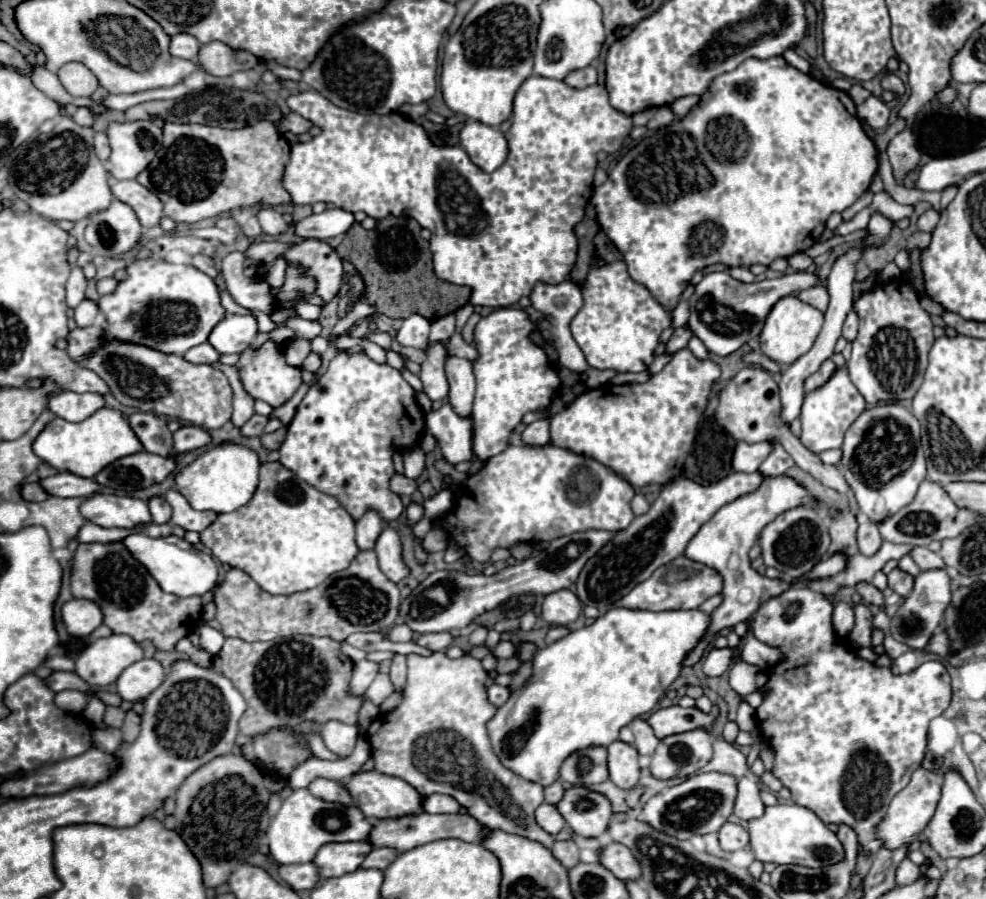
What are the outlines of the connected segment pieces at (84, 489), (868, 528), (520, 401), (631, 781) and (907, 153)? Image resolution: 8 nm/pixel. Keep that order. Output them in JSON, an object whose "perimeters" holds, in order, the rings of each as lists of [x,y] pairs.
{"perimeters":[[[[67,471],[57,473],[49,479],[41,479],[41,485],[57,497],[91,497],[101,489],[95,479],[85,479]]],[[[863,519],[859,523],[859,531],[857,531],[857,545],[859,545],[859,551],[867,557],[875,555],[881,545],[883,545],[883,539],[879,535],[879,529],[877,529],[877,523],[869,521],[869,519]]],[[[497,309],[475,325],[473,339],[477,349],[477,359],[473,363],[473,373],[477,381],[475,405],[473,405],[473,451],[477,459],[489,459],[499,455],[509,441],[511,431],[517,427],[523,416],[529,412],[543,411],[551,405],[561,390],[561,379],[555,368],[549,365],[543,347],[531,341],[531,331],[535,329],[527,311],[523,309]]],[[[613,741],[609,747],[609,775],[611,781],[621,789],[631,789],[639,781],[639,753],[633,745],[623,741]]],[[[907,127],[905,131],[897,133],[887,147],[887,155],[889,161],[893,165],[893,175],[897,181],[901,181],[909,171],[913,171],[919,163],[919,149],[915,145],[915,137],[911,127]]]]}

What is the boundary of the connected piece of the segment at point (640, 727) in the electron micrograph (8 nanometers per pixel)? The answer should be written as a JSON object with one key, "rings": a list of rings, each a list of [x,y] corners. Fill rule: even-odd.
{"rings":[[[637,717],[637,719],[631,721],[631,731],[635,735],[635,747],[637,747],[637,751],[641,755],[651,755],[655,751],[657,743],[659,743],[659,739],[655,737],[651,725],[645,719]]]}

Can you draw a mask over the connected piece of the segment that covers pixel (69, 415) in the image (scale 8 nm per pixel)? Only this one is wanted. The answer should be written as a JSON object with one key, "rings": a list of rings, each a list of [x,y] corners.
{"rings":[[[61,391],[49,397],[47,407],[65,421],[83,421],[93,415],[97,409],[105,407],[105,399],[99,393],[75,393]]]}

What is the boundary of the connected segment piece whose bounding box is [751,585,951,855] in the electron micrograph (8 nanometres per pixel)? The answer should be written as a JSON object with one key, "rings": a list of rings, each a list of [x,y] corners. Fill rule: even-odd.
{"rings":[[[791,585],[787,591],[783,591],[777,597],[771,597],[769,601],[765,601],[757,609],[757,613],[751,621],[753,635],[759,641],[773,645],[773,647],[779,647],[785,653],[785,659],[779,661],[769,673],[769,681],[765,683],[765,689],[769,689],[769,695],[765,697],[761,707],[757,709],[757,719],[759,719],[763,735],[771,739],[771,747],[775,751],[775,765],[771,771],[775,777],[779,777],[783,781],[783,785],[787,789],[791,789],[791,799],[797,805],[803,805],[803,807],[811,809],[813,813],[817,813],[817,817],[821,817],[825,823],[837,823],[837,825],[847,823],[849,827],[853,827],[857,831],[857,839],[863,845],[863,849],[869,855],[873,855],[873,853],[877,853],[877,849],[881,849],[881,841],[875,837],[875,825],[885,817],[885,811],[887,811],[891,799],[909,783],[911,773],[915,769],[919,769],[919,765],[925,757],[925,749],[927,749],[927,727],[929,727],[931,719],[943,715],[943,711],[951,703],[951,679],[949,679],[947,669],[939,661],[925,661],[913,673],[893,675],[891,669],[887,669],[887,667],[875,667],[873,663],[855,657],[855,653],[849,645],[837,643],[837,637],[835,637],[835,631],[831,625],[831,613],[833,613],[833,605],[821,593],[815,593],[803,585]]]}

